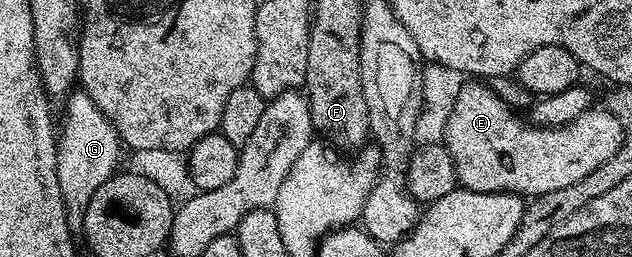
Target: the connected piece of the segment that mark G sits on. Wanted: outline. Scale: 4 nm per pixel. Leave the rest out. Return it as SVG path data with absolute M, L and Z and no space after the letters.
M76 89L67 96L68 104L64 107L64 124L58 127L58 142L56 145L56 172L58 185L62 189L62 201L68 214L68 225L73 229L84 226L86 205L90 205L90 197L111 175L117 174L120 163L122 144L120 135L110 125L110 121L90 101L83 89Z

